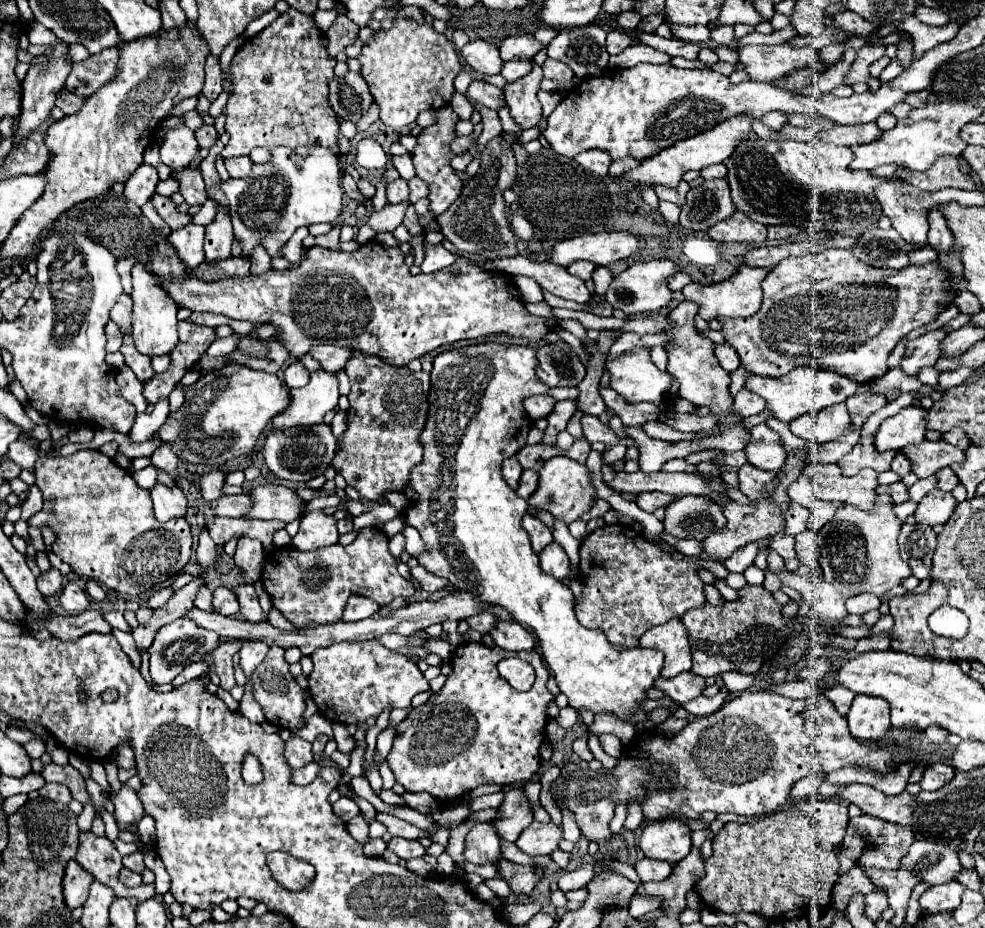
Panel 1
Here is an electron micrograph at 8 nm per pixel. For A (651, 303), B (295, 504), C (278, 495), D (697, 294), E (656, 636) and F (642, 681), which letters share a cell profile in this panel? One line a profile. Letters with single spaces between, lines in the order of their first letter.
A
B C
D
E
F

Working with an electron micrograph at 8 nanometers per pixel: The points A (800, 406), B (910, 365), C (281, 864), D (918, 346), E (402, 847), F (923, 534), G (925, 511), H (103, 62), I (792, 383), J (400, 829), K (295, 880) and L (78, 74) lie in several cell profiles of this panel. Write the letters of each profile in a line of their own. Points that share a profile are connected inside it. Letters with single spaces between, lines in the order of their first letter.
A I
B D
C K
E
F
G
H L
J

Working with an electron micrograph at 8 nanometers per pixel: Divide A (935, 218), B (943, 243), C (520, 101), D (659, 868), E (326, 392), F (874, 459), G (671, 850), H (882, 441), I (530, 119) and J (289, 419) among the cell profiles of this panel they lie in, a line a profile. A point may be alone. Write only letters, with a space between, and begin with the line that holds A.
A B
C I
D
E J
F
G
H

